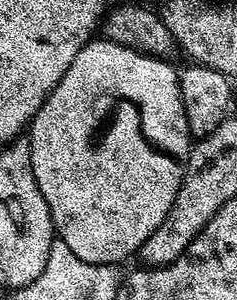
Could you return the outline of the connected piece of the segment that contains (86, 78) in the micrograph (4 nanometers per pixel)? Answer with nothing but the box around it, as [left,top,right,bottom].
[29,38,193,266]

